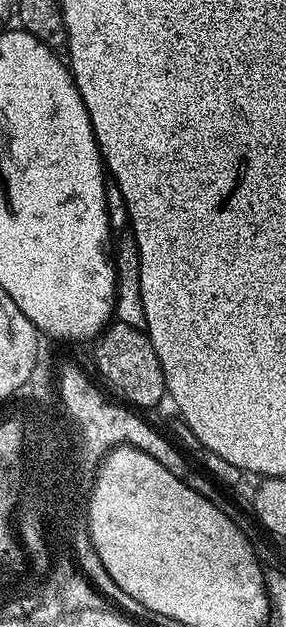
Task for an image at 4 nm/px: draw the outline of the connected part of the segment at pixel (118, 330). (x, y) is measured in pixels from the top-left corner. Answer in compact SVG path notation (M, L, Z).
M112 321L103 328L98 338L94 340L93 346L95 367L100 375L98 378L105 387L107 382L106 390L118 402L132 409L144 409L143 407L155 407L165 399L167 395L165 373L161 369L161 361L157 361L157 353L146 331L138 331L124 323Z

